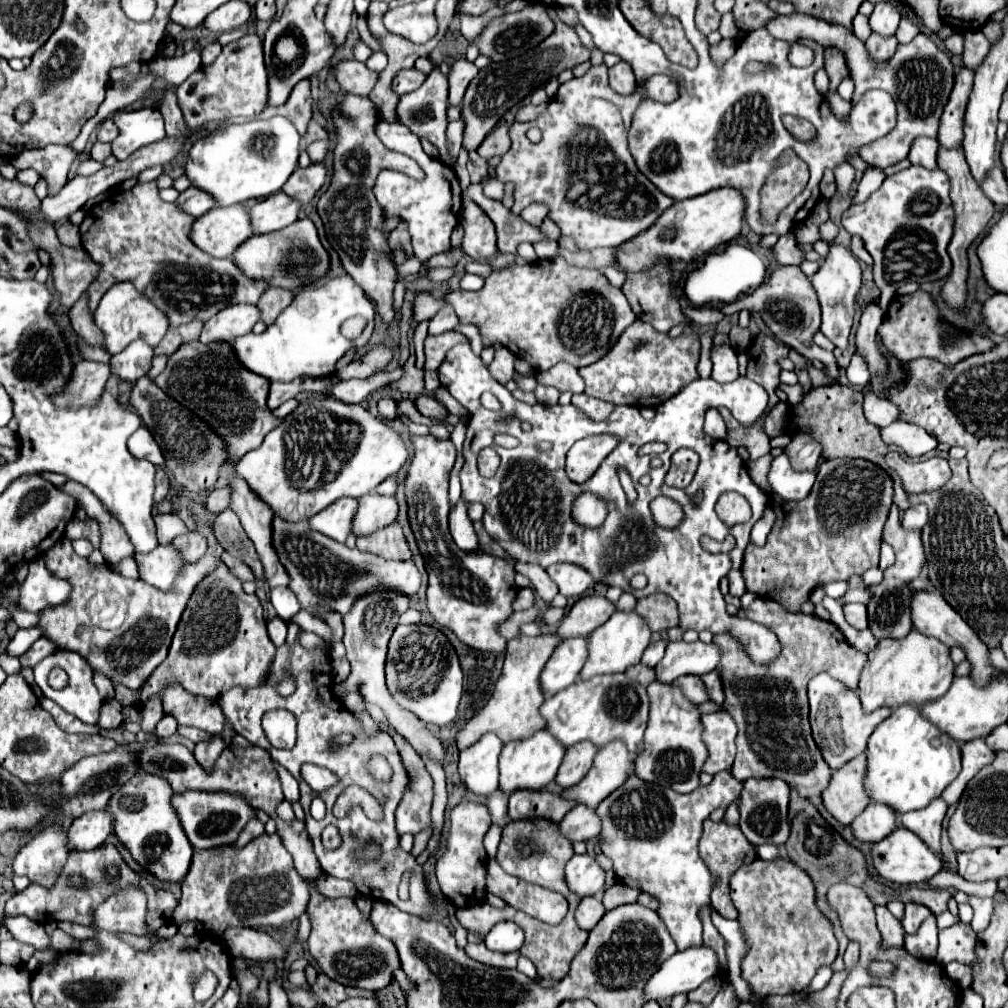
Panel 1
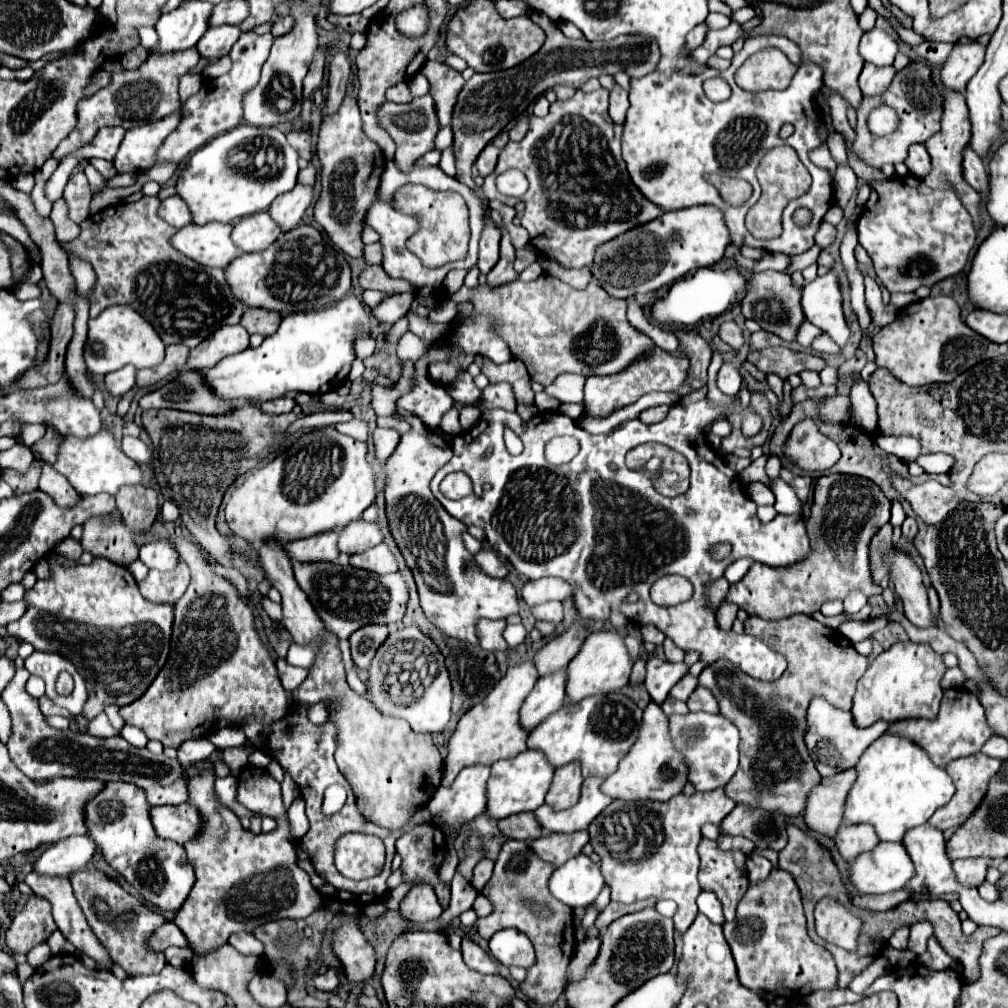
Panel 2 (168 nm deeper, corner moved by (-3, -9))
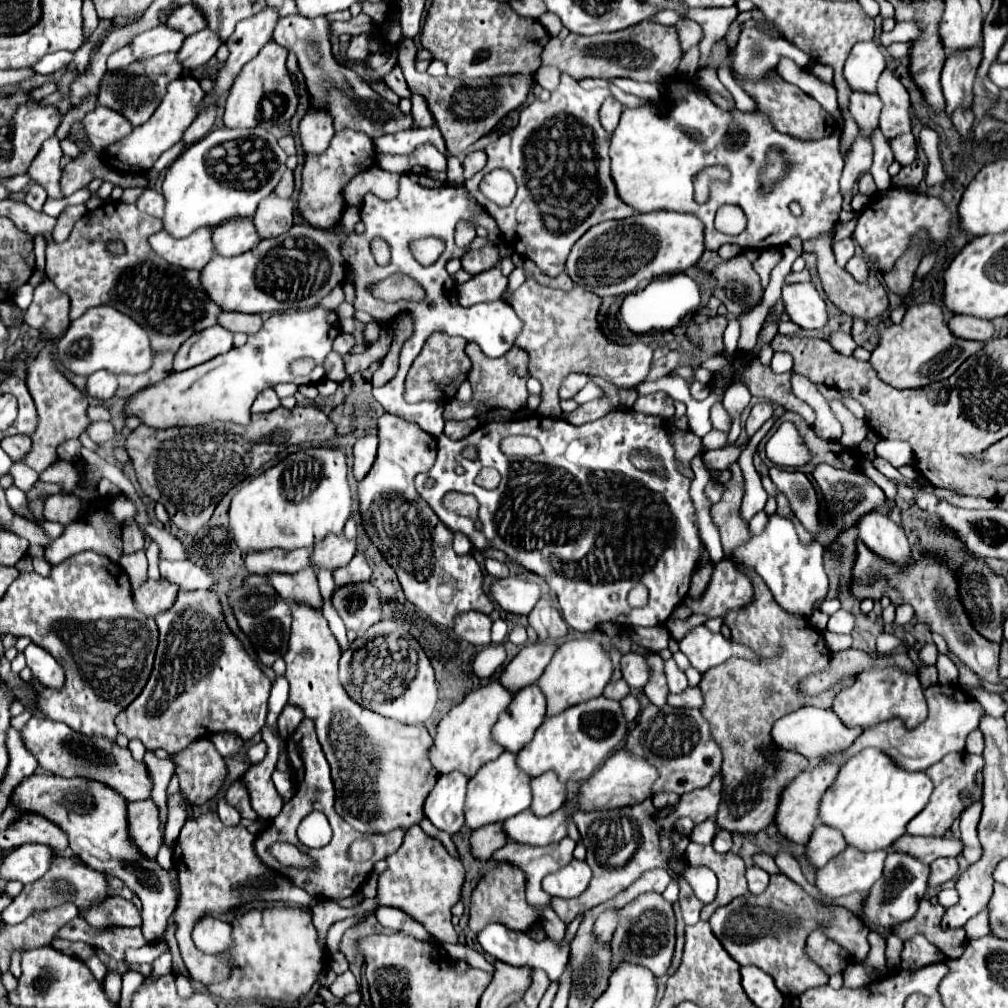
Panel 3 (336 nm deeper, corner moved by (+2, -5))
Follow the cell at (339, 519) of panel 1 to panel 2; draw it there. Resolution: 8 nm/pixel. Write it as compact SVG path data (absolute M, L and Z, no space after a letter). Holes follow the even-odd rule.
M329 530L323 534L315 534L303 540L295 540L291 544L285 544L285 550L293 560L299 562L335 562L339 558L339 530Z

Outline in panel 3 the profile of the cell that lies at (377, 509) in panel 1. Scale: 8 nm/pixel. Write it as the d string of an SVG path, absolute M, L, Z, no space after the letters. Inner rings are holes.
M330 536L318 542L310 554L310 562L316 570L336 570L346 566L356 554L356 542L344 536Z

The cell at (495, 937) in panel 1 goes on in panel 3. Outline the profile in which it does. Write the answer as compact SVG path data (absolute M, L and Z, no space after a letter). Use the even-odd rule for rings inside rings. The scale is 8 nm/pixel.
M578 916L574 919L574 922L568 926L568 936L564 938L562 946L558 946L556 942L550 942L548 938L546 938L544 942L536 942L536 940L532 940L526 932L510 930L510 928L498 924L498 922L490 922L490 924L478 934L478 942L480 942L480 946L482 946L490 956L494 956L496 960L502 960L502 962L512 964L512 966L532 966L532 968L540 968L540 970L544 970L544 972L548 974L548 978L550 978L552 982L560 982L560 976L562 976L564 966L566 966L566 962L568 962L568 948L570 948L568 944L570 944L572 936L576 934L576 930L578 930L582 919L583 916Z

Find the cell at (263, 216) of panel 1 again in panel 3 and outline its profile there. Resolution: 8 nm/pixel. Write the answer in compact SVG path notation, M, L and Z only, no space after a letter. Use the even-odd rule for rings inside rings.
M236 218L212 228L214 254L218 256L240 256L252 250L260 242L250 218Z

